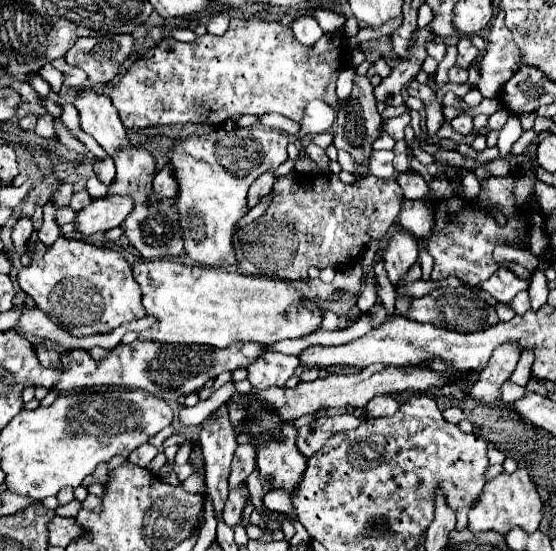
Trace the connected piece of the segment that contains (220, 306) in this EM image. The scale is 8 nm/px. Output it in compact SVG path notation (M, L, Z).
M150 260L134 262L132 266L134 280L142 288L142 304L148 316L154 316L156 322L138 334L140 342L158 342L158 344L208 344L216 348L226 348L232 342L260 342L274 344L284 338L300 338L319 329L322 322L322 309L310 302L294 282L270 280L264 276L244 276L238 272L186 266L172 260Z

